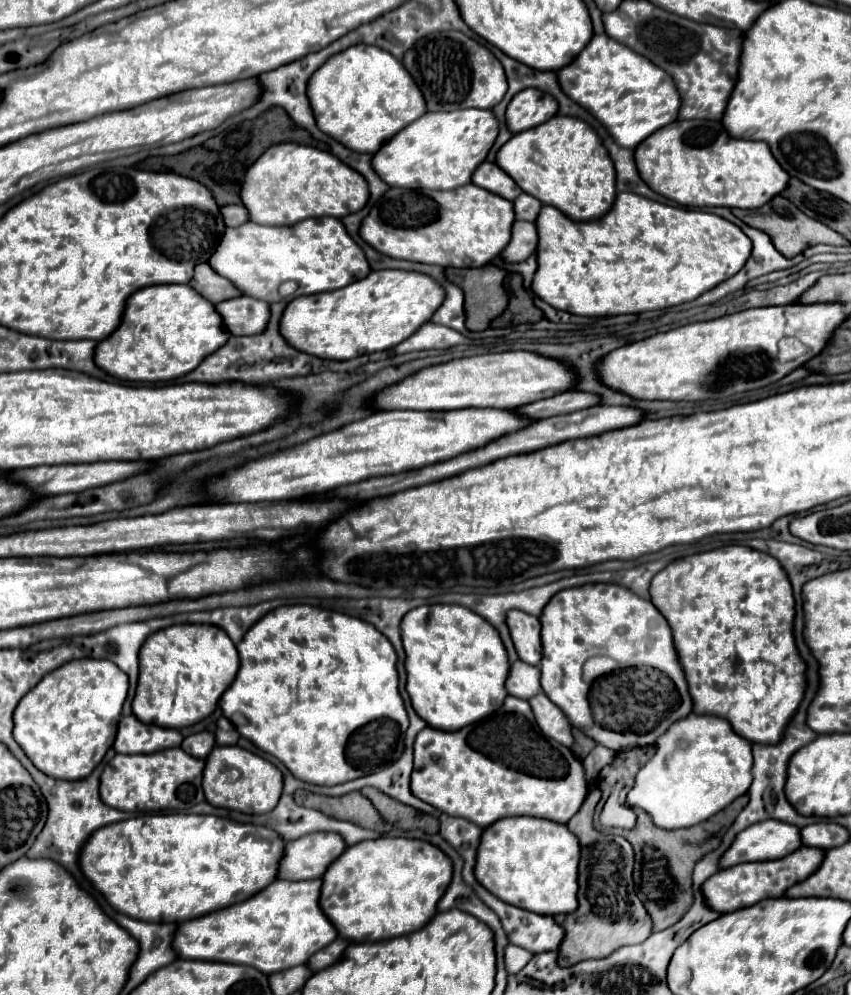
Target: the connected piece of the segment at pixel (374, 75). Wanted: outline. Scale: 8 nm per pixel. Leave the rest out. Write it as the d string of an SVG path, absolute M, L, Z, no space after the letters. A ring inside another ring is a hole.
M353 45L345 49L345 53L329 57L323 69L319 69L311 77L307 93L311 99L317 127L357 153L377 153L379 147L393 139L403 127L427 113L423 93L419 93L415 81L411 81L411 75L407 73L407 69L403 69L403 63L375 45Z

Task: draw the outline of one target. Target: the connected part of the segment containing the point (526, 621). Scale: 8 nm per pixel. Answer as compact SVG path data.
M509 611L507 625L519 653L519 659L529 665L539 665L541 661L541 623L539 617L523 613L523 611Z

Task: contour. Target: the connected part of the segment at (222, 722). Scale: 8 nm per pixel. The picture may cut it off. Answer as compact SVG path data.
M221 717L221 719L217 721L215 739L217 739L217 745L235 745L235 743L237 743L239 733L237 733L235 727L231 725L231 721L227 721L227 717Z

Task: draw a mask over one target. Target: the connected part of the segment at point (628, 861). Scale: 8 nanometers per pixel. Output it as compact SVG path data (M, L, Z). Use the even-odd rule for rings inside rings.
M583 803L577 817L567 823L567 827L579 837L583 851L579 863L579 909L569 915L555 915L555 921L565 929L565 939L559 947L561 967L571 967L587 959L609 957L615 949L643 943L653 933L647 909L643 903L637 903L639 897L633 883L635 851L627 849L627 841L601 835L593 829L595 807L597 803Z

